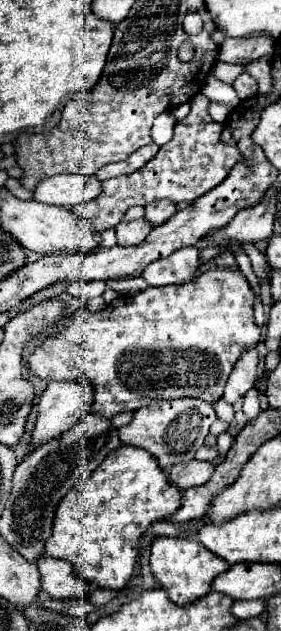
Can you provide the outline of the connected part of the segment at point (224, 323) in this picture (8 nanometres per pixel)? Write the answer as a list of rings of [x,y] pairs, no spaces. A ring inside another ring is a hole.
[[[214,268],[208,270],[204,274],[200,274],[194,282],[188,282],[180,285],[168,285],[163,287],[149,287],[144,292],[138,292],[134,296],[126,296],[126,298],[116,298],[112,304],[108,304],[106,310],[102,312],[86,312],[86,310],[78,310],[74,312],[68,322],[64,324],[64,328],[60,332],[56,332],[54,336],[48,336],[28,358],[28,370],[32,376],[40,378],[40,380],[64,380],[64,382],[90,382],[94,388],[94,404],[90,406],[90,414],[100,414],[104,418],[112,418],[114,414],[120,412],[136,412],[138,408],[144,408],[156,400],[174,400],[174,398],[200,398],[204,402],[214,404],[216,400],[222,398],[226,380],[236,364],[236,360],[240,358],[242,352],[254,348],[260,342],[262,330],[254,324],[254,292],[248,286],[244,274],[238,268]]]

